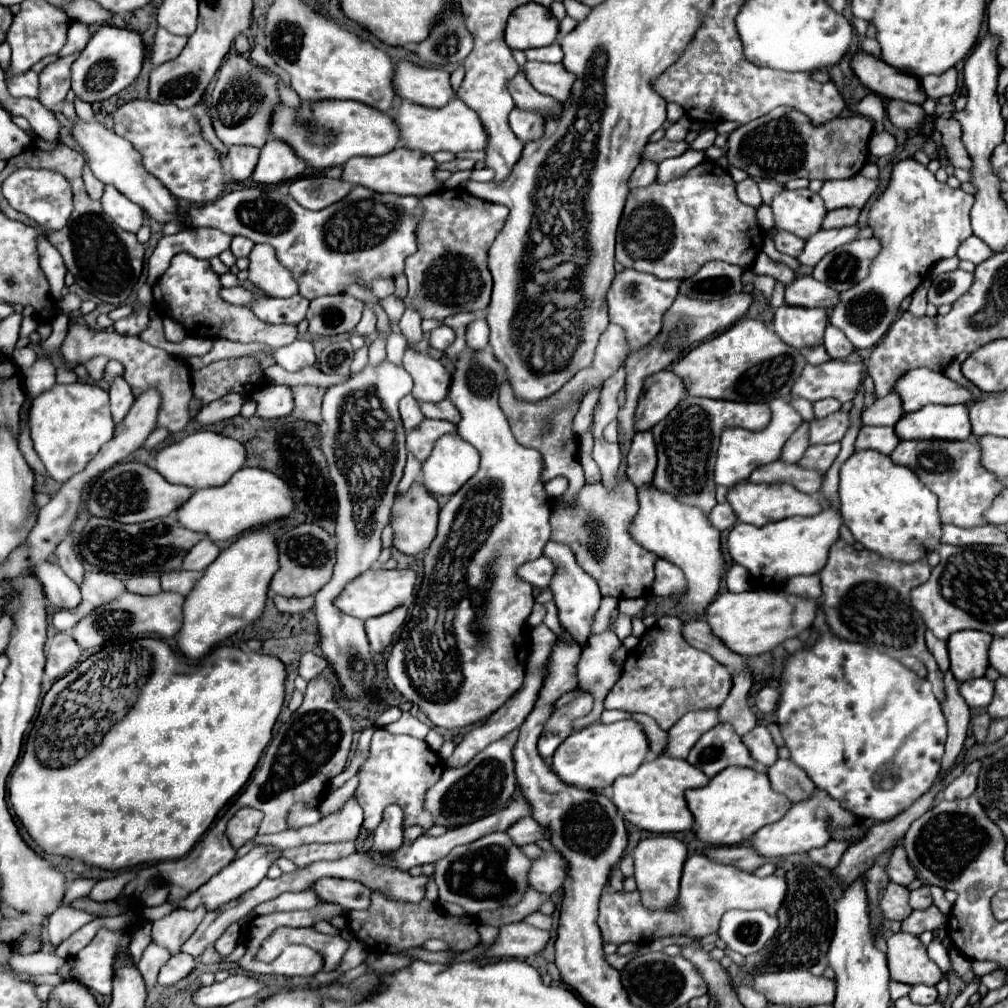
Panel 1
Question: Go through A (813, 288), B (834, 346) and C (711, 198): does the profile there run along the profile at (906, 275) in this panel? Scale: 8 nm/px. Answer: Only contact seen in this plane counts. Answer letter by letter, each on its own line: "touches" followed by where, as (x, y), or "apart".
A: touches (838, 302)
B: touches (844, 335)
C: apart

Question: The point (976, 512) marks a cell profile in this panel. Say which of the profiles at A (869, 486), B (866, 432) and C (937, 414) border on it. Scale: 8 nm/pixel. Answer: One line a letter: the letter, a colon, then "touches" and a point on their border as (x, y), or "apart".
A: touches (921, 482)
B: touches (894, 448)
C: touches (936, 438)

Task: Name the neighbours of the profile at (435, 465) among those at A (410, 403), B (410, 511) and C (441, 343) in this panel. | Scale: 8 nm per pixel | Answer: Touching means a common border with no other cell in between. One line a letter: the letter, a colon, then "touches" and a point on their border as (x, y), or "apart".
A: apart
B: touches (425, 487)
C: apart

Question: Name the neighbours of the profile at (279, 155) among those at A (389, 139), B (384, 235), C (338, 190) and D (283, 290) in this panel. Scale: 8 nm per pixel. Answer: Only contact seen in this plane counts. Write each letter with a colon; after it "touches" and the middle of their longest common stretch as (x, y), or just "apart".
A: touches (292, 150)
B: touches (265, 187)
C: touches (297, 177)
D: apart

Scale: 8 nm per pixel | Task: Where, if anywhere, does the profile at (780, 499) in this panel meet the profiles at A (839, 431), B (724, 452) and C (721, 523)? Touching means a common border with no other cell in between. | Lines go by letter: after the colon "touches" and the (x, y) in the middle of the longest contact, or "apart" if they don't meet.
A: apart
B: touches (737, 483)
C: touches (733, 511)

